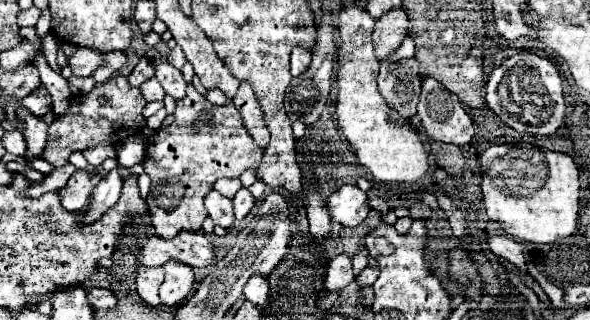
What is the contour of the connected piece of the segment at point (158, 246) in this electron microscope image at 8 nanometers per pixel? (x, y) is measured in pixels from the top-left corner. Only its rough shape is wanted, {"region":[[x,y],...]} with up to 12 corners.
{"region":[[200,232],[144,240],[142,266],[178,260],[204,268],[214,260]]}

